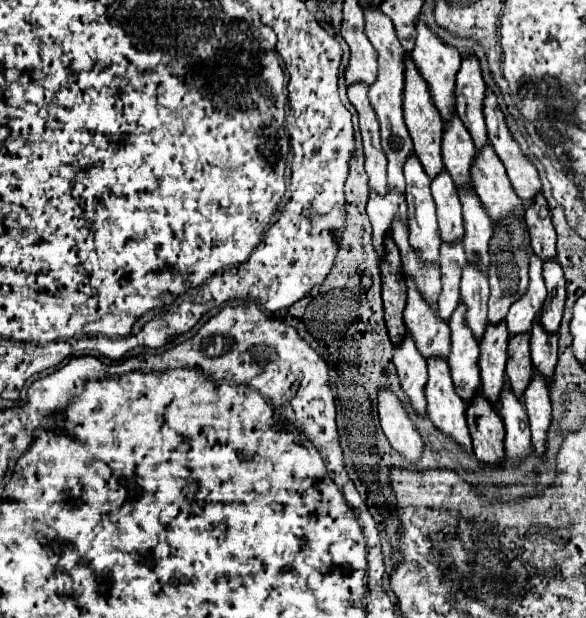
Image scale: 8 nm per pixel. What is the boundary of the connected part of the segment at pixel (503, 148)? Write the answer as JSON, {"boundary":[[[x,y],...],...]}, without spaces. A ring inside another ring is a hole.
{"boundary":[[[486,91],[484,115],[486,115],[486,127],[488,127],[488,141],[494,147],[500,161],[504,163],[516,195],[522,201],[532,203],[534,197],[542,191],[538,171],[528,161],[528,157],[522,155],[518,143],[512,139],[512,135],[510,135],[506,123],[504,123],[504,115],[498,109],[496,97],[494,97],[492,91]]]}

